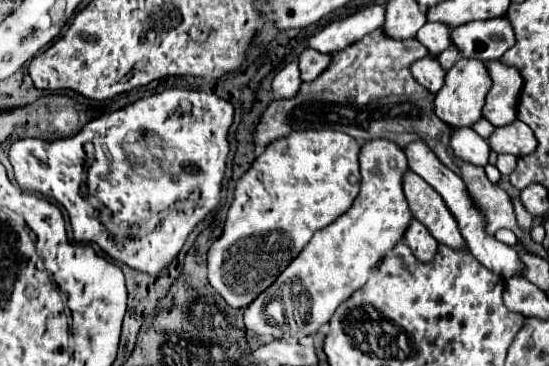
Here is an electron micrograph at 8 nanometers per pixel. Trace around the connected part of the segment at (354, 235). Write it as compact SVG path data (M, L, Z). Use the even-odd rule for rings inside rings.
M374 139L374 141L364 143L364 147L360 149L360 175L362 175L362 179L360 179L360 193L358 193L358 197L354 199L352 207L350 207L342 217L338 217L334 223L330 223L328 227L316 231L314 237L310 239L310 243L308 243L308 245L302 249L302 253L278 275L278 279L272 283L272 287L266 289L262 295L258 295L258 299L254 299L254 303L252 303L250 307L244 309L244 323L246 323L246 327L248 327L250 331L254 331L254 333L258 333L258 335L270 335L270 337L276 337L276 339L280 339L280 335L278 335L280 331L288 331L290 335L294 335L294 333L296 333L296 335L312 335L312 333L316 333L322 325L326 325L326 323L330 321L330 315L334 315L338 303L346 301L358 287L362 287L362 285L366 283L366 279L372 275L376 263L386 255L388 249L392 249L392 247L402 239L402 235L404 235L404 241L410 245L412 253L414 253L420 261L430 261L430 259L434 259L434 251L436 251L436 247L438 247L438 241L430 235L430 231L428 231L420 221L412 219L412 215L410 215L410 211L408 211L408 203L406 203L406 197L404 197L404 191L402 191L402 175L404 175L404 171L406 171L406 155L404 155L404 151L402 151L398 145L394 145L392 141L386 141L386 139ZM270 321L272 321L274 325L278 325L278 327L284 327L284 329L280 329L280 331L270 331Z

